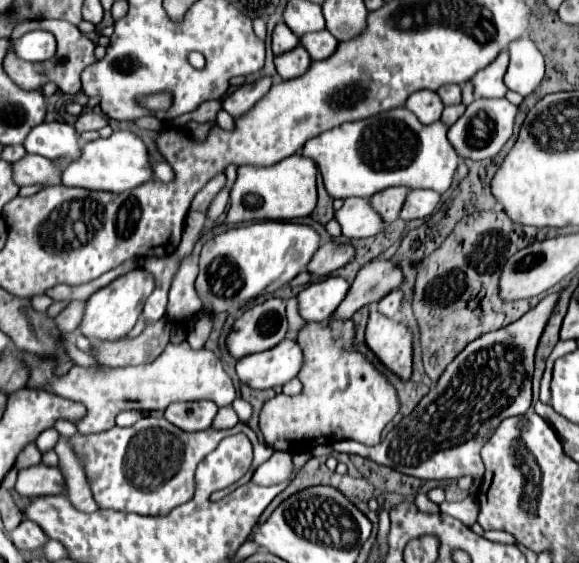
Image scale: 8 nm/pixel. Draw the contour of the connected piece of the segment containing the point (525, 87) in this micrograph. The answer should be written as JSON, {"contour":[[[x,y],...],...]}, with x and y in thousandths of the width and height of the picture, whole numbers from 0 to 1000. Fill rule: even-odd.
{"contour":[[[919,69],[884,73],[877,91],[881,115],[870,133],[870,147],[881,162],[908,172],[929,155],[940,137],[940,101]]]}

